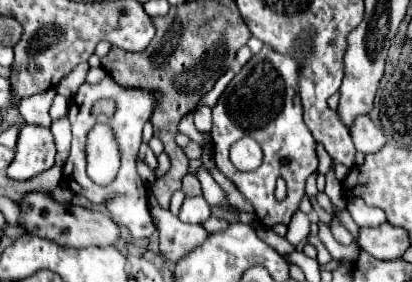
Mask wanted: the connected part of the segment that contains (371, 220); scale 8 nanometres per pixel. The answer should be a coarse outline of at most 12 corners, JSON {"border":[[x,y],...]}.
{"border":[[349,200],[353,220],[359,226],[375,228],[387,222],[383,210]]}

